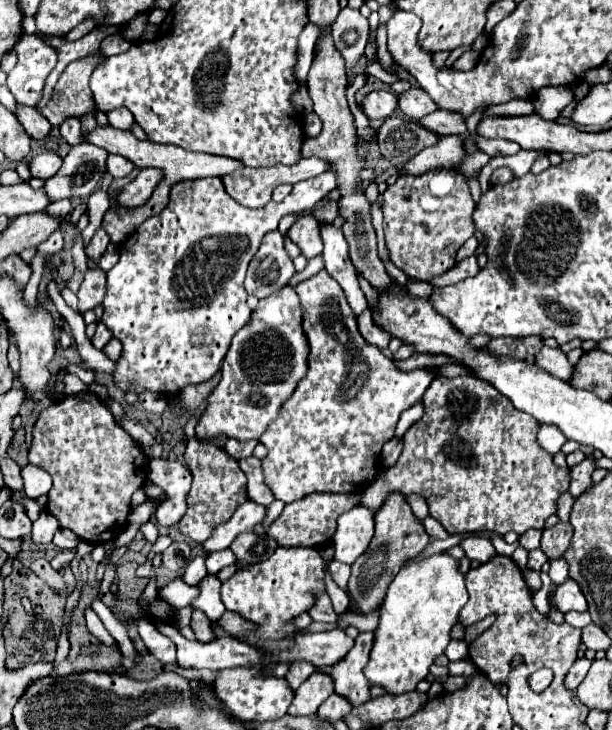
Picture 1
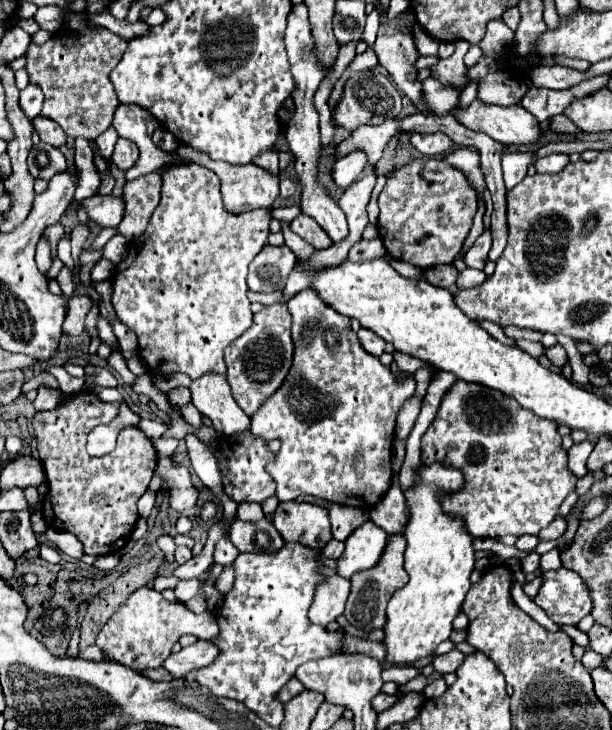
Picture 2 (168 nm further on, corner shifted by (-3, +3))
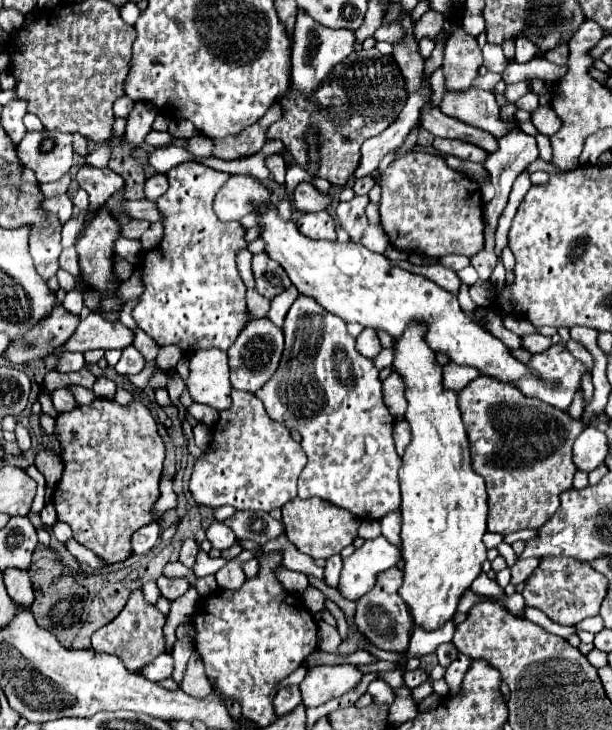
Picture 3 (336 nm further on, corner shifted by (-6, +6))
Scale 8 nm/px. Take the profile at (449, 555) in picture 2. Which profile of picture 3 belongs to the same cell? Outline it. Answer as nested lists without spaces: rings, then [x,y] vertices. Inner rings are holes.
[[[407,325],[403,337],[393,345],[393,371],[399,373],[405,381],[405,397],[407,397],[407,421],[411,425],[411,443],[403,455],[403,467],[399,469],[401,481],[401,515],[403,515],[403,585],[399,595],[409,605],[415,625],[423,625],[425,629],[439,629],[445,621],[455,615],[459,597],[471,587],[471,583],[481,573],[481,565],[487,559],[487,547],[481,537],[487,531],[487,493],[485,481],[481,475],[473,471],[471,451],[467,441],[467,429],[461,419],[457,391],[447,391],[443,387],[443,371],[435,359],[435,351],[427,347],[423,341],[423,325]]]

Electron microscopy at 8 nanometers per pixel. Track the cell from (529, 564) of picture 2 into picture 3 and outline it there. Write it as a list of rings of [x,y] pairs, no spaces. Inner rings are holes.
[[[517,559],[513,569],[511,569],[511,583],[513,585],[523,583],[533,573],[533,569],[537,565],[539,565],[539,559]]]

